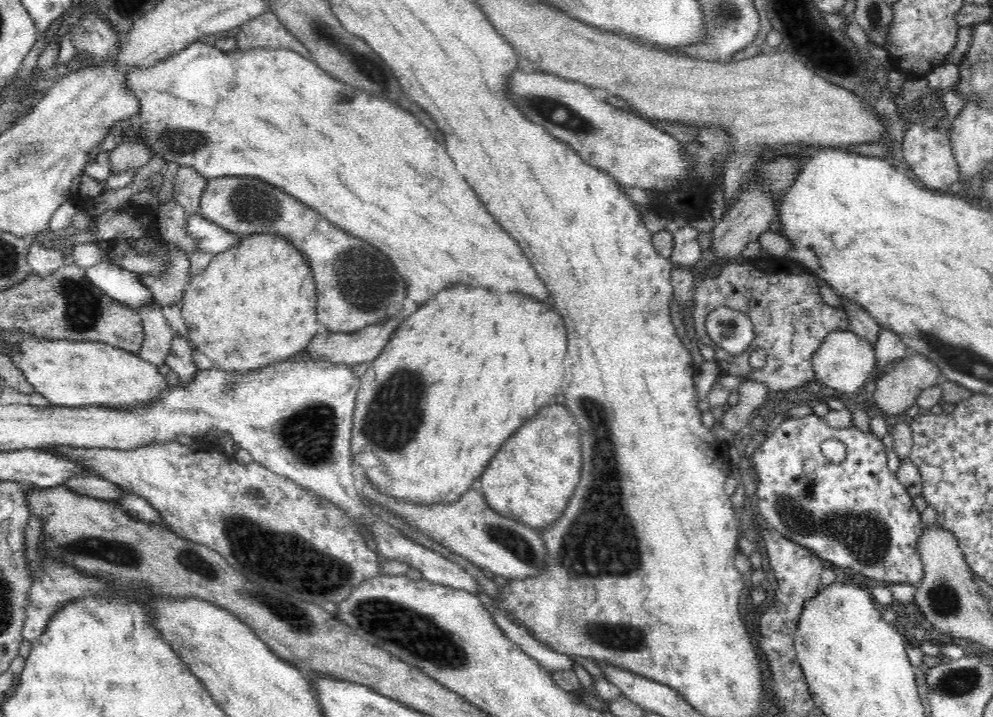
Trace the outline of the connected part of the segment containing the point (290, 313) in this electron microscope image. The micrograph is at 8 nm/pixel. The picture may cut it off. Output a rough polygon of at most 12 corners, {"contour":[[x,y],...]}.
{"contour":[[244,234],[183,292],[223,371],[300,354],[317,289],[285,236]]}

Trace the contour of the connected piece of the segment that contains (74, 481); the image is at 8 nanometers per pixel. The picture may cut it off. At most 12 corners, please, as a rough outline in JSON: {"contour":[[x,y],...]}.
{"contour":[[78,476],[64,484],[94,499],[118,501],[125,490],[102,476]]}

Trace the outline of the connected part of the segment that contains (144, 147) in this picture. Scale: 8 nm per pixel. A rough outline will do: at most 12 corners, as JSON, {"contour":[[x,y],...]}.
{"contour":[[130,133],[110,151],[110,174],[138,169],[153,154],[144,139]]}

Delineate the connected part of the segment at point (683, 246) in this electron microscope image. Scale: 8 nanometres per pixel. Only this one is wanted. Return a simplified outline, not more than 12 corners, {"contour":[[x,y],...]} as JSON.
{"contour":[[688,220],[674,235],[672,266],[692,269],[702,249]]}

